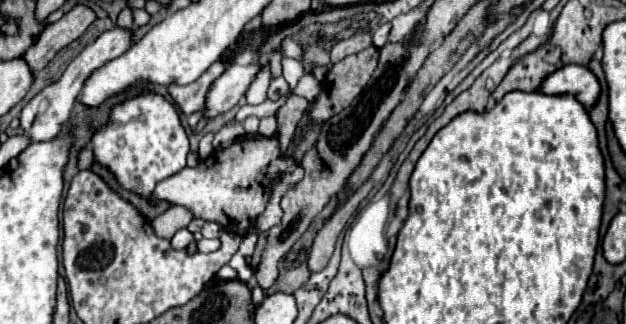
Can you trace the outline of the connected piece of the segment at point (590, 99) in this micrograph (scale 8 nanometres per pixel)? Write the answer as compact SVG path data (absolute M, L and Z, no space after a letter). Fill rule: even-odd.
M566 65L552 75L548 75L540 87L546 95L562 95L572 93L588 111L596 105L602 87L596 75L584 65Z

